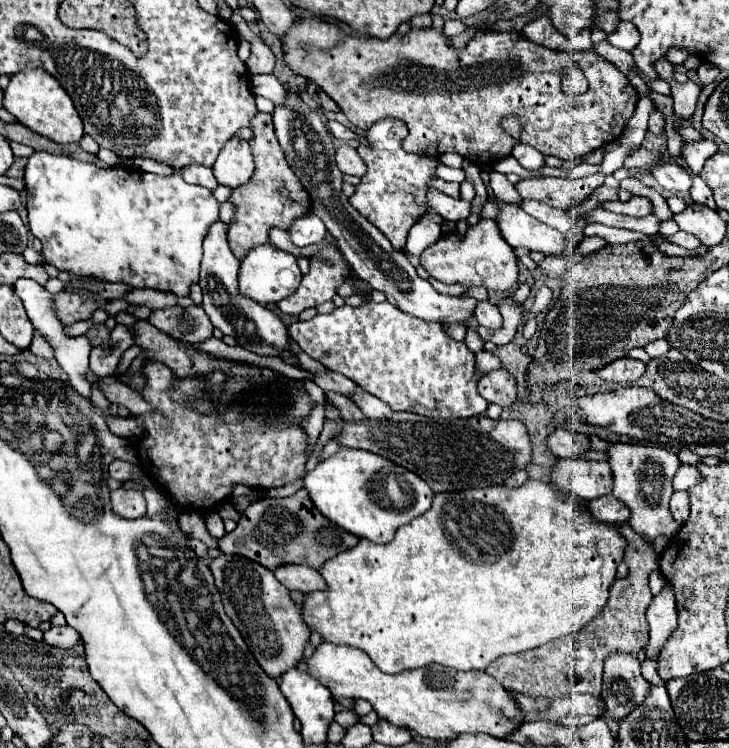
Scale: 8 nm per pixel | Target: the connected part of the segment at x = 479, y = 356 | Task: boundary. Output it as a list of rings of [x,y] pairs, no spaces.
[[[481,350],[481,352],[477,352],[477,354],[475,354],[475,368],[477,368],[477,372],[479,372],[479,374],[491,372],[493,368],[499,368],[499,366],[501,366],[499,358],[497,358],[497,356],[493,356],[491,352]]]

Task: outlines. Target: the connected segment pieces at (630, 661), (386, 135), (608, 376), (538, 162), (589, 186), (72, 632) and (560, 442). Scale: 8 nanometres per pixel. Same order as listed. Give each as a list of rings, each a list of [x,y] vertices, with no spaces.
[[[617,654],[605,660],[603,692],[605,710],[613,720],[623,720],[649,696],[649,682],[641,676],[637,656]]]
[[[385,118],[375,122],[367,132],[367,144],[359,144],[357,152],[367,164],[367,174],[355,186],[355,194],[349,198],[351,206],[365,216],[373,226],[377,226],[391,242],[395,250],[403,250],[411,226],[421,222],[425,216],[433,214],[427,202],[429,182],[437,178],[437,160],[423,154],[409,154],[403,150],[401,140],[407,136],[407,126],[397,118]]]
[[[621,358],[615,360],[611,364],[607,364],[605,368],[599,370],[599,376],[607,382],[615,382],[615,384],[627,384],[627,382],[635,382],[645,370],[645,364],[633,358]]]
[[[517,144],[513,148],[513,156],[527,170],[541,170],[545,166],[545,156],[527,144]]]
[[[603,174],[587,178],[531,178],[519,180],[515,186],[523,200],[539,200],[555,208],[569,210],[577,202],[585,202],[595,188],[603,184]]]
[[[53,626],[51,630],[45,632],[45,638],[43,638],[49,646],[57,646],[57,648],[73,648],[81,636],[75,628],[71,626]]]
[[[563,426],[549,432],[545,438],[545,444],[547,444],[547,450],[557,458],[577,458],[579,454],[589,450],[587,434],[569,432]]]

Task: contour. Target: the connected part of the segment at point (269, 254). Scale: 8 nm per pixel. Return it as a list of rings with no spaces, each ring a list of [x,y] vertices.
[[[259,244],[257,248],[251,248],[245,258],[241,260],[239,270],[239,288],[247,296],[257,296],[259,304],[273,304],[281,298],[291,296],[297,286],[301,284],[301,270],[297,266],[297,258],[273,244]]]

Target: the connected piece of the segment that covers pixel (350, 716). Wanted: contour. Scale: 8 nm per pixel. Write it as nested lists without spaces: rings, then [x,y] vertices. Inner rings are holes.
[[[343,710],[343,712],[335,714],[335,722],[339,722],[343,728],[351,728],[353,724],[359,722],[359,716],[355,712],[351,712],[351,710]]]

